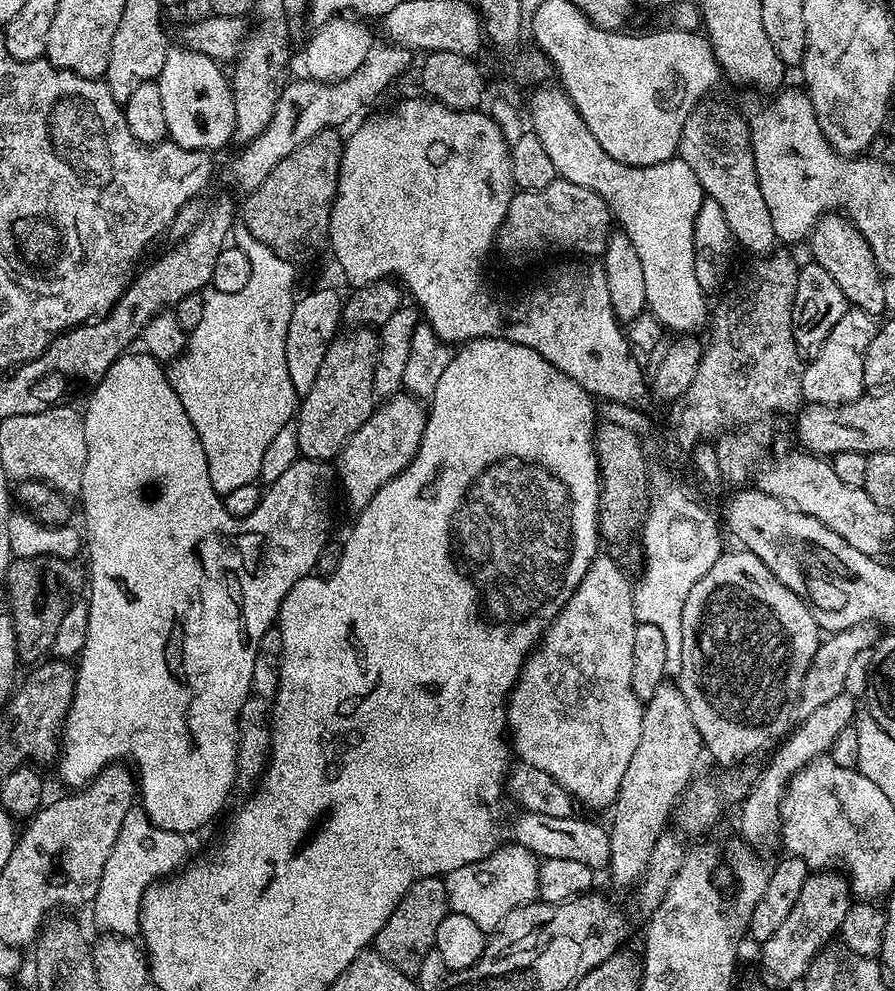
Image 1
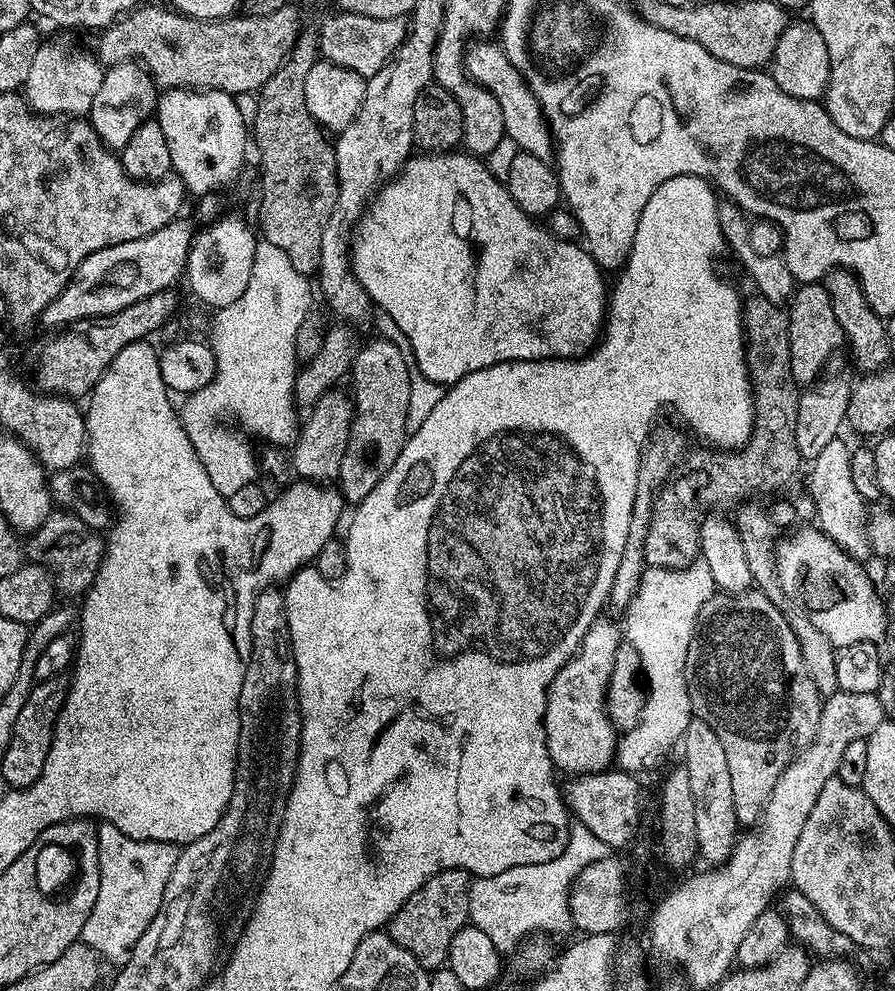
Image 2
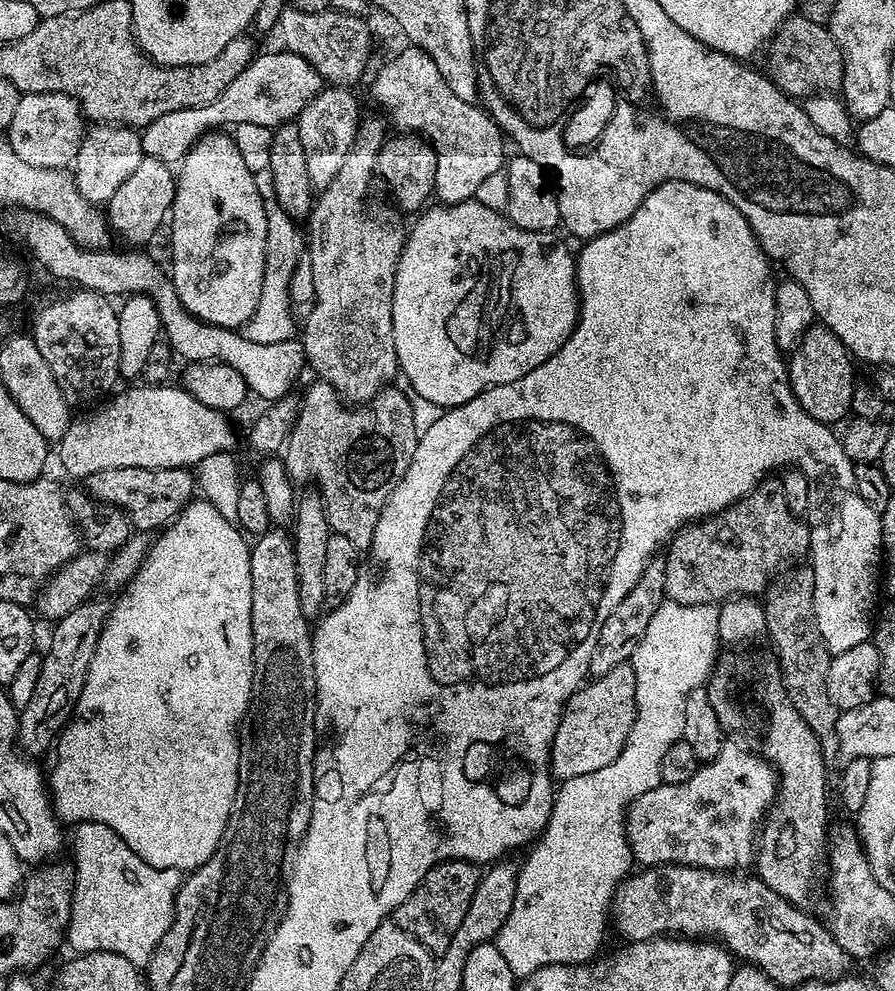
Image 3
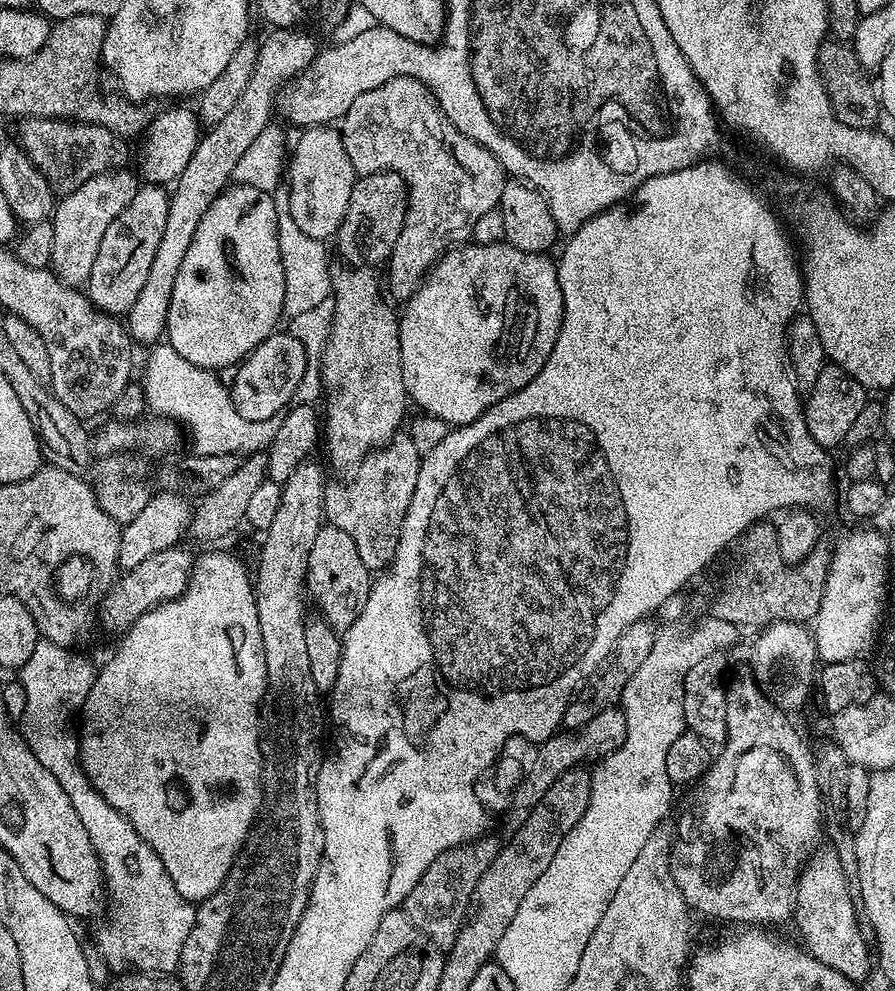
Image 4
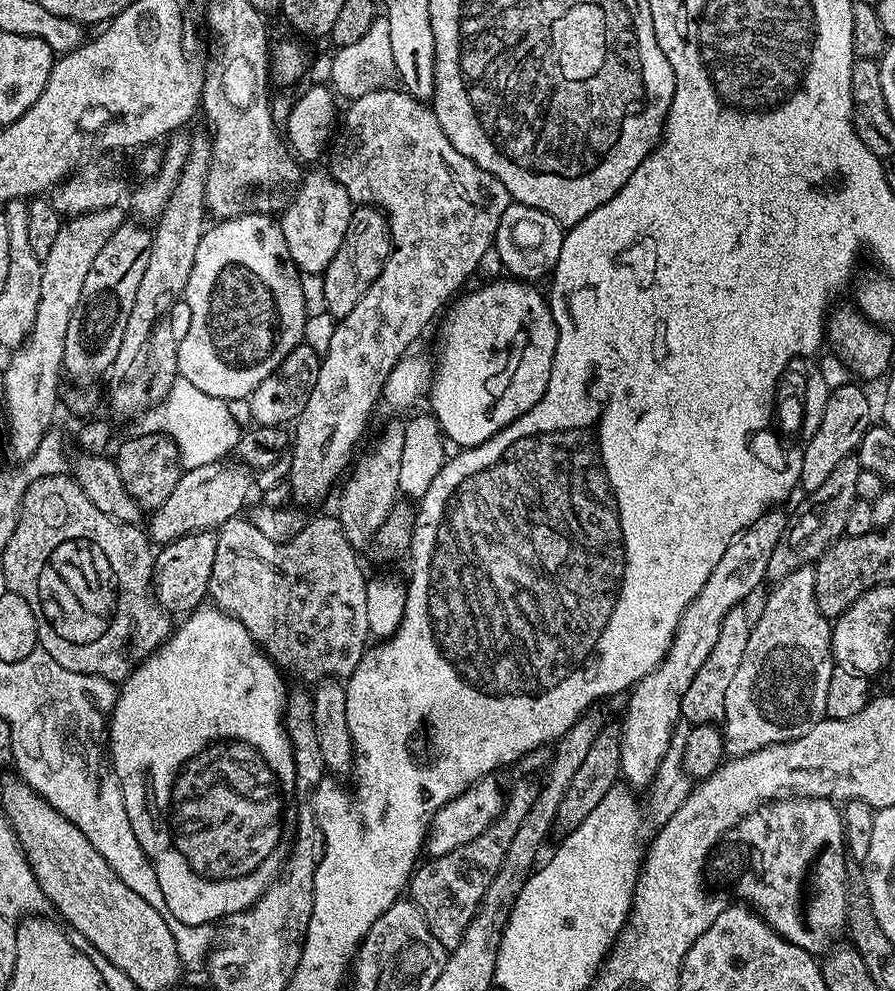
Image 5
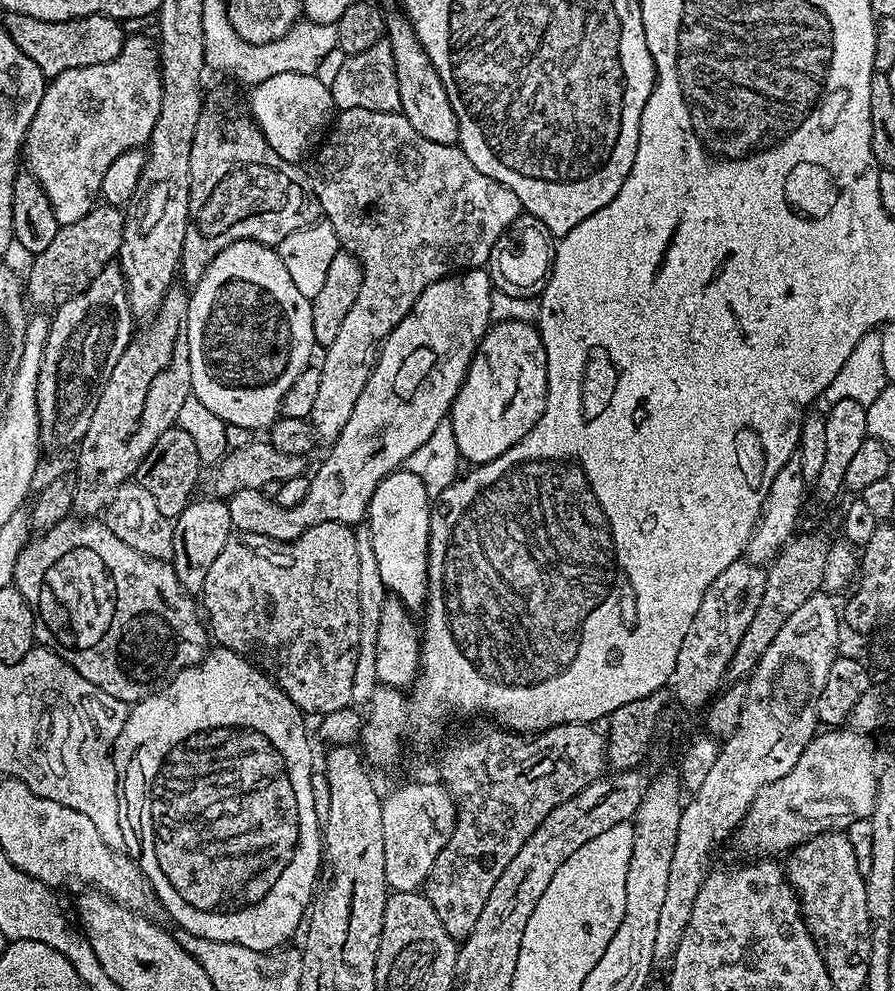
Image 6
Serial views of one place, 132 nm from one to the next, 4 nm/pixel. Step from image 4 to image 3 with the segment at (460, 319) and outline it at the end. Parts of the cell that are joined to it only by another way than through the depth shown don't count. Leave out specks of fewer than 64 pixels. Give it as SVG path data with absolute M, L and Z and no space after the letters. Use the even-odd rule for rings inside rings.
M479 199L464 200L461 204L445 204L428 206L415 217L416 225L410 228L404 241L404 249L396 267L394 278L394 298L392 313L394 314L394 346L396 362L402 376L408 379L407 387L417 392L429 402L434 402L445 410L457 408L470 398L482 394L487 388L499 384L516 384L530 370L542 366L554 353L565 344L576 328L576 319L580 317L580 293L576 291L576 256L562 241L556 240L557 233L522 230L522 226L514 226L503 211L495 212L488 204L479 204Z

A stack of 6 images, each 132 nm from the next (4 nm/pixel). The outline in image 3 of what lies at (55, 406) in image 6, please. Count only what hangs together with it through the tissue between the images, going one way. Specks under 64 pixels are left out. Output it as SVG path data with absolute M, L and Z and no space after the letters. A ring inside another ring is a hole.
M145 155L144 160L138 162L138 167L134 169L134 174L130 174L130 178L126 178L126 182L122 182L122 186L118 186L118 190L114 190L114 194L108 199L106 205L106 219L115 231L117 228L124 235L124 240L128 243L125 245L144 246L144 243L159 230L160 223L163 220L165 223L166 217L172 211L177 179L177 173L171 163Z

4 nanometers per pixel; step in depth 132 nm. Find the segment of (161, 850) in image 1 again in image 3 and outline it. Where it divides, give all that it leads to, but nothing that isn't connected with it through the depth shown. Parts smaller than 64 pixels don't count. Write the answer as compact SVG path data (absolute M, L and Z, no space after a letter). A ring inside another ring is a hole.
M81 820L71 832L70 860L74 865L76 889L72 892L67 947L72 947L71 951L76 954L122 954L122 958L130 958L137 966L147 965L158 942L162 942L172 925L182 873L176 868L155 868L142 862L142 858L100 820Z

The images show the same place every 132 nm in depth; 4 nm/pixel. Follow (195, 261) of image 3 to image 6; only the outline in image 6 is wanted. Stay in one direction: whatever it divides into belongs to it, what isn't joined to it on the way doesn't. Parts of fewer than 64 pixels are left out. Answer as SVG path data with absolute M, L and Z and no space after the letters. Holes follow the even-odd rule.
M239 240L226 246L226 250L222 250L222 254L218 254L214 258L214 262L210 262L210 266L206 266L202 278L191 289L188 298L186 337L189 344L191 395L196 396L207 410L210 410L218 419L223 420L226 425L232 428L233 426L236 428L261 428L261 430L271 428L272 423L281 415L286 392L290 390L290 386L294 386L294 382L298 382L298 374L302 374L302 370L306 370L313 363L312 348L317 347L314 338L311 299L303 296L299 292L298 286L294 286L294 281L290 279L290 273L287 272L279 251L275 247L259 244L253 240Z

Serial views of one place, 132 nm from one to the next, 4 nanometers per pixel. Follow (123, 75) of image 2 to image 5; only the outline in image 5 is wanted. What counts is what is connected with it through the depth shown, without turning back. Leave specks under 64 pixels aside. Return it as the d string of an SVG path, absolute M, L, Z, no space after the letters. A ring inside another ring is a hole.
M123 207L103 208L97 212L83 212L61 223L58 238L50 246L50 254L42 261L42 298L38 298L38 314L34 326L21 348L11 353L12 361L4 372L4 412L8 415L8 452L16 462L30 458L56 416L56 395L60 392L60 376L64 367L66 326L70 314L82 298L82 282L98 258L98 250L125 223Z

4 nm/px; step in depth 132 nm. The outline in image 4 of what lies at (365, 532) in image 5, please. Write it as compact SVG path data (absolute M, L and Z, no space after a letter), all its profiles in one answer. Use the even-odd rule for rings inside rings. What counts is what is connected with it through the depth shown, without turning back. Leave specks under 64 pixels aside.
M349 267L348 272L335 273L331 284L331 295L335 297L334 302L334 318L332 333L329 336L329 341L326 342L324 350L324 359L321 366L321 378L323 380L323 391L328 396L328 456L337 464L338 467L344 468L347 464L351 466L359 465L360 461L368 455L369 452L385 445L393 436L401 431L400 423L405 423L404 411L410 408L408 391L404 385L404 375L402 374L402 354L400 353L400 321L397 313L392 313L393 305L382 295L382 280L375 276L375 271L372 268L354 268Z

